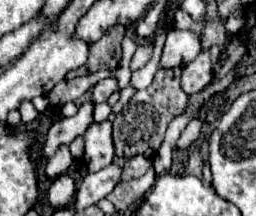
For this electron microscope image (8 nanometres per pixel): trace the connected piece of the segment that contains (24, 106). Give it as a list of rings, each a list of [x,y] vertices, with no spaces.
[[[22,100],[22,104],[20,104],[20,114],[22,114],[22,122],[24,122],[24,124],[30,124],[30,122],[38,116],[38,112],[36,112],[36,108],[34,108],[34,104],[32,104],[30,100]]]

